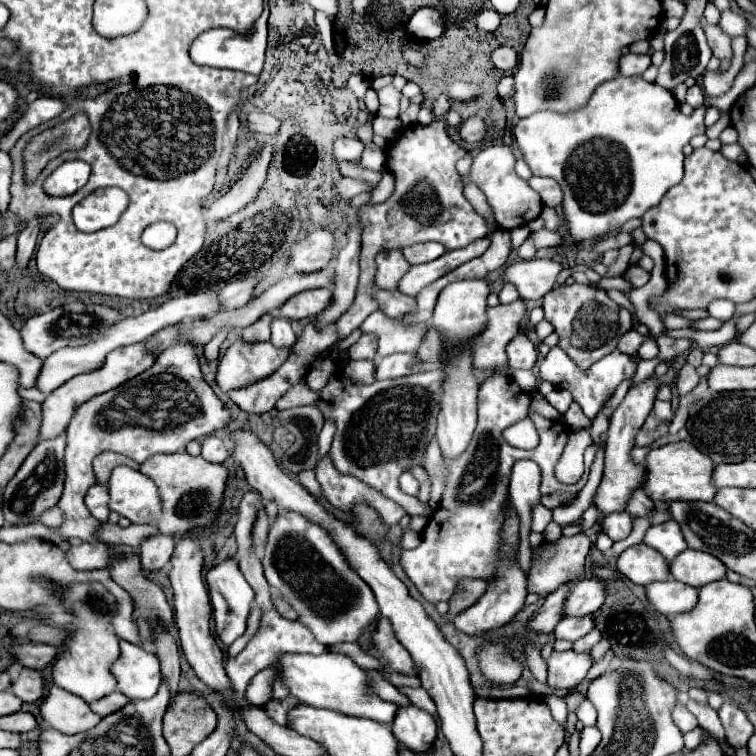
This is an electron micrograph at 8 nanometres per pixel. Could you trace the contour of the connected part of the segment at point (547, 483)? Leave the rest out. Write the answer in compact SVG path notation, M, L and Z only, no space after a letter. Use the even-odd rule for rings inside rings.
M495 372L495 374L493 374L493 376L489 376L489 378L487 378L487 380L485 380L485 382L481 384L481 386L483 386L483 390L481 390L481 394L479 394L479 424L477 424L477 430L475 430L475 434L473 434L473 440L471 440L471 444L469 444L469 448L467 448L467 452L465 452L463 456L459 456L459 458L455 458L455 460L445 460L445 466L447 466L447 470L449 470L449 476L447 476L447 488L445 488L443 500L441 500L439 508L437 508L437 510L433 512L433 516L429 518L429 524L427 524L427 528L423 530L423 542L421 542L421 544L419 544L419 546L417 546L415 550L405 550L405 552L401 554L401 564L403 564L405 572L407 572L407 576L409 576L409 578L411 578L413 582L415 582L415 586L419 588L419 592L421 592L421 594L423 594L423 596L425 596L425 598L427 598L429 602L437 602L437 600L449 600L449 596L453 594L453 586L455 586L455 582L457 582L457 580L459 580L461 576L471 576L471 578L485 578L485 580L489 580L489 578L491 578L491 576L495 574L495 558L493 558L493 556L497 556L497 554L499 554L499 550L501 550L501 544L503 544L503 540L501 540L501 528L503 528L503 520L505 520L505 516L507 516L507 496L509 496L509 476L511 476L511 468L513 468L513 464L515 464L517 460L521 460L521 458L535 458L535 462L537 462L537 464L539 464L539 468L541 468L541 490L555 490L555 492L557 492L557 490L563 490L563 492L565 492L565 490L568 490L569 494L573 495L575 494L576 497L577 494L583 489L583 486L585 486L585 482L587 482L587 476L589 476L589 468L591 468L591 464L593 464L593 460L595 460L595 454L597 454L597 444L589 446L589 448L587 448L587 452L585 452L585 472L583 472L581 480L579 480L579 482L575 482L575 484L561 484L561 482L559 482L559 480L557 480L557 478L553 476L553 468L555 468L555 464L557 464L557 460L559 460L559 456L561 456L561 452L563 452L563 448L565 448L565 444L567 444L567 426L565 426L563 422L559 422L559 420L553 420L553 426L551 426L551 420L547 420L547 418L543 418L543 416L539 416L539 414L533 414L533 416L531 416L531 414L529 414L529 402L531 402L529 398L531 398L531 396L529 396L527 392L523 392L523 390L521 390L521 388L517 386L517 382L515 382L515 380L511 378L511 376L505 376L505 374L499 374L499 372ZM527 416L531 416L531 418L533 418L533 424L535 424L535 428L537 428L537 432L539 432L539 438L541 438L541 440L539 440L539 446L537 446L537 448L533 448L533 450L521 450L521 448L515 448L515 446L511 446L511 444L507 444L507 442L503 440L503 430L505 430L505 428L509 428L511 424L515 424L515 422L519 422L519 420L527 418Z

